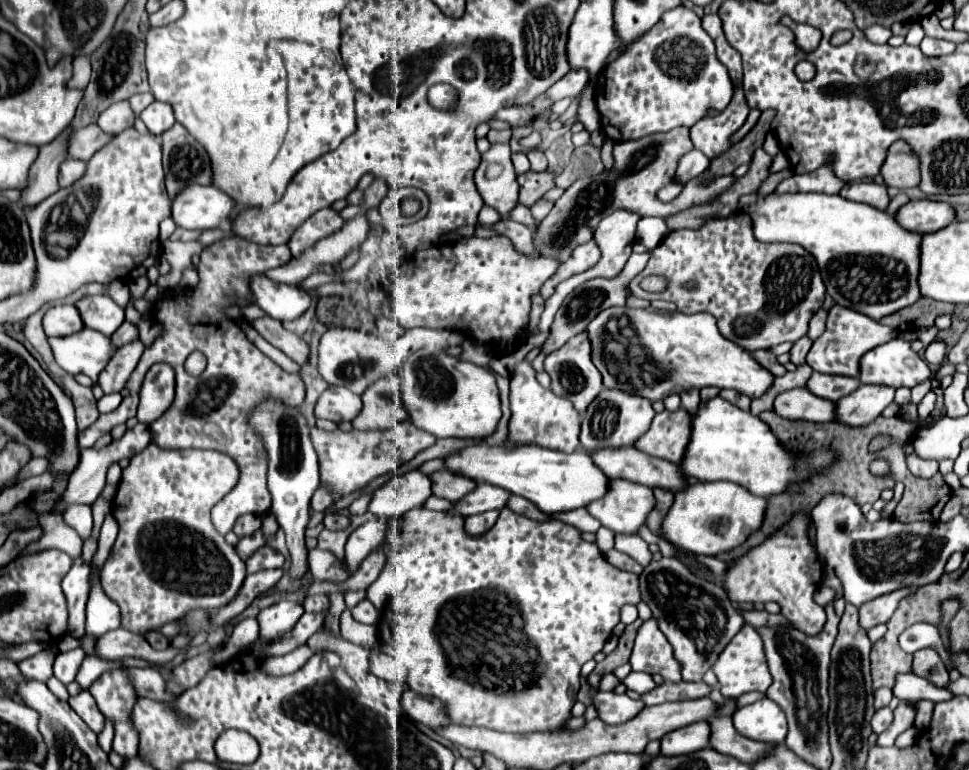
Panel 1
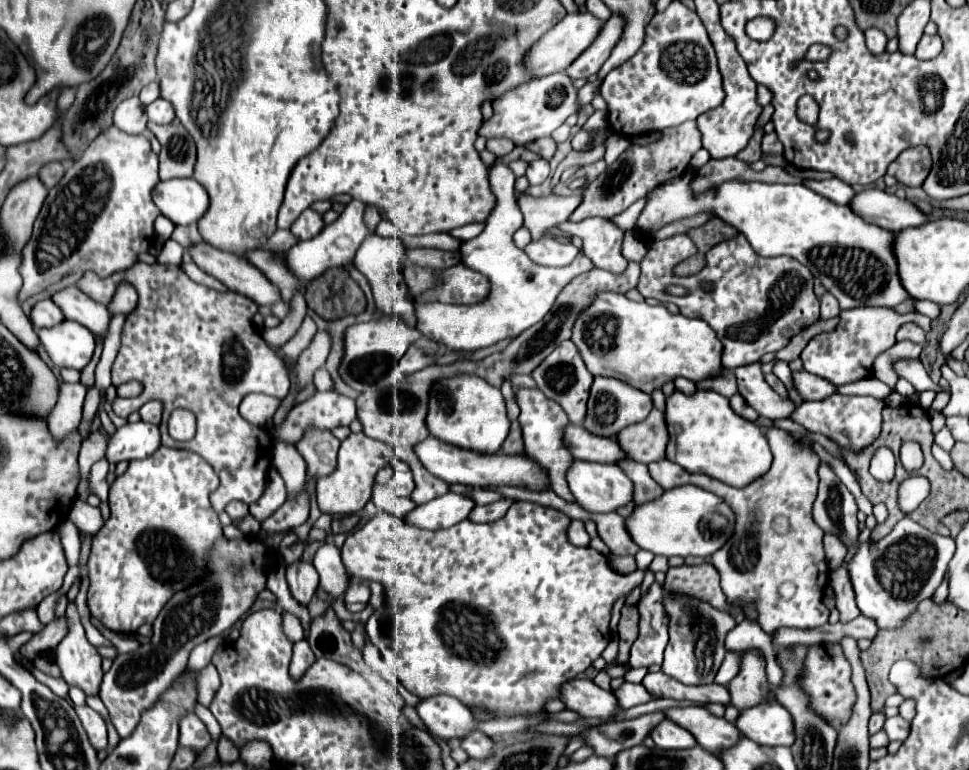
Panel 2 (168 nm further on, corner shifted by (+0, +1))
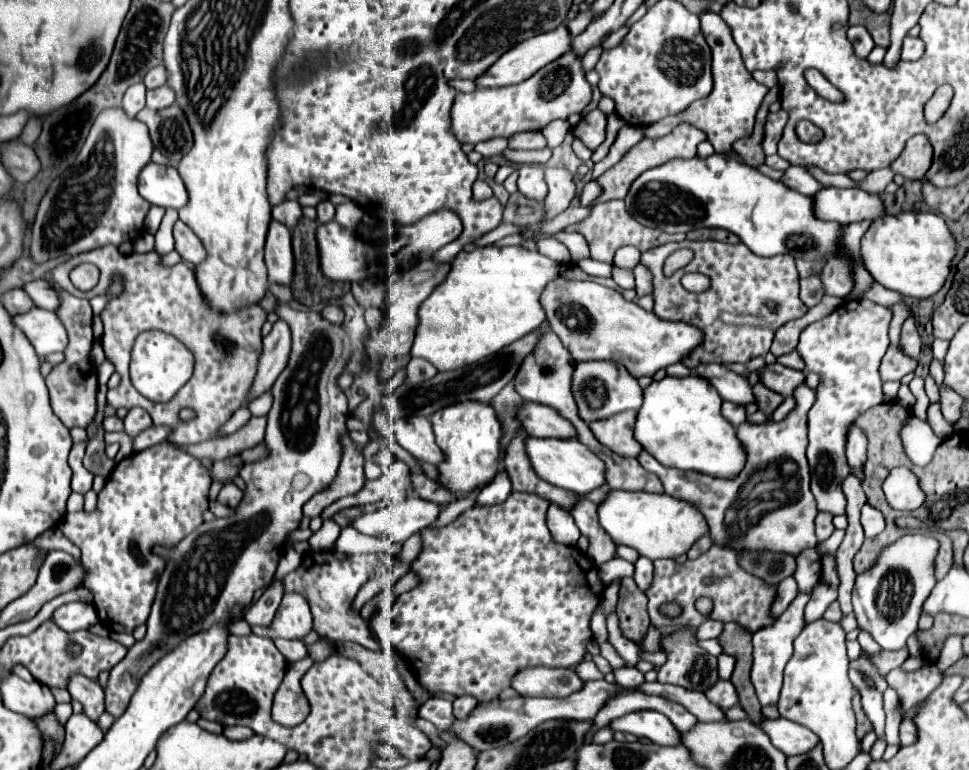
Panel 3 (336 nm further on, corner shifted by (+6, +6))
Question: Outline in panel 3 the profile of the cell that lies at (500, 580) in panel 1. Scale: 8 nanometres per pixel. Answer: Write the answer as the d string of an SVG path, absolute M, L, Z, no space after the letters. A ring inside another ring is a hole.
M512 492L510 498L502 504L496 506L474 506L470 510L466 510L464 514L460 514L452 524L444 526L444 528L436 528L436 530L424 530L422 532L422 540L424 540L424 548L422 554L416 558L416 562L412 564L412 572L416 572L418 576L422 576L422 582L406 592L398 596L398 602L394 606L394 616L396 616L396 628L394 628L394 646L396 650L404 656L404 660L412 666L412 672L416 674L416 678L424 684L424 688L434 690L434 692L448 692L454 696L462 696L462 694L472 694L476 696L480 702L484 700L492 700L498 696L500 690L510 686L510 678L514 676L514 672L522 670L524 666L550 666L550 668L570 668L582 662L584 654L586 654L586 642L592 638L590 632L590 618L592 612L596 610L600 598L602 598L602 582L598 578L596 568L590 564L588 558L584 558L582 554L578 554L574 548L556 544L546 528L546 510L548 510L548 502L542 500L536 494L520 494L520 492Z

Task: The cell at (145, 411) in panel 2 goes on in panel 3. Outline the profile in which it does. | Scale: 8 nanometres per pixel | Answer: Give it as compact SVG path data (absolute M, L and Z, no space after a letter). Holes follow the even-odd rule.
M134 408L124 418L124 424L126 424L126 434L132 438L132 436L138 436L140 432L144 432L146 428L150 428L152 426L152 420L150 420L150 416L148 416L146 410Z

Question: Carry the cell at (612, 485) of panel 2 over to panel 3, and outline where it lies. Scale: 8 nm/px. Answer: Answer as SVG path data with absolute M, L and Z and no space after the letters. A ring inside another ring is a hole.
M528 436L524 440L524 444L526 444L526 454L528 454L528 460L530 460L534 472L542 480L550 482L552 486L558 486L558 488L584 496L590 490L594 490L606 482L604 468L600 464L602 460L574 438L532 438L532 436Z

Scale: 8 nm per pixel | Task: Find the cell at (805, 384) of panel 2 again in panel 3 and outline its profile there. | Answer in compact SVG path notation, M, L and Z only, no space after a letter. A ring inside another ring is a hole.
M774 362L774 364L760 368L758 378L766 388L778 392L780 396L792 396L794 388L798 384L802 384L806 376L800 370L792 370L792 368L786 368L786 366Z

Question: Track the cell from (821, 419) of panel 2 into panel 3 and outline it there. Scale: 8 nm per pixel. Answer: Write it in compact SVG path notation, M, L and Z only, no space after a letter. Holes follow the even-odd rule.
M856 426L850 430L850 440L848 440L848 446L846 446L846 456L848 456L850 468L862 470L862 466L866 462L866 436Z

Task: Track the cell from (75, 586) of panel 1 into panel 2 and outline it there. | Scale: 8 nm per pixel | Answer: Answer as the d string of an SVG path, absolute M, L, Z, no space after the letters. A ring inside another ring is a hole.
M70 601L66 609L68 633L56 647L56 663L68 685L78 685L86 695L98 693L102 681L102 657L98 649L86 639L76 603Z

